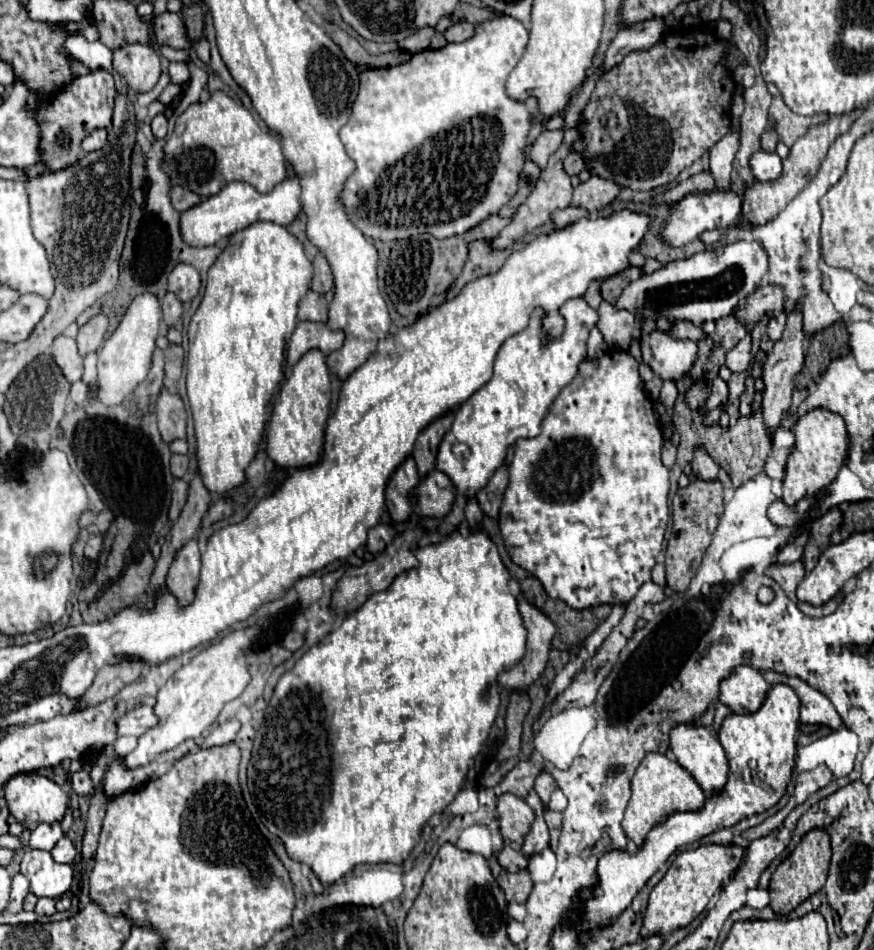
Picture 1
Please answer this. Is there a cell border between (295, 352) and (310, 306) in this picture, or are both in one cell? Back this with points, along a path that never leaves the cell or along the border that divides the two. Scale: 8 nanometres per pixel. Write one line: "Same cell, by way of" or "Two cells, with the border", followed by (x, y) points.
Two cells, with the border (299, 321), (321, 322), (326, 324)

